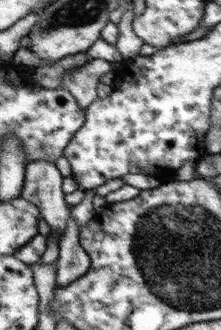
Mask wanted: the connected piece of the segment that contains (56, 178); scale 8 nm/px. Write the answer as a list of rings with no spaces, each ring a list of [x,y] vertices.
[[[33,160],[26,165],[26,176],[21,198],[36,205],[41,218],[51,227],[51,235],[57,234],[58,243],[67,229],[70,210],[61,189],[63,175],[55,162]]]

